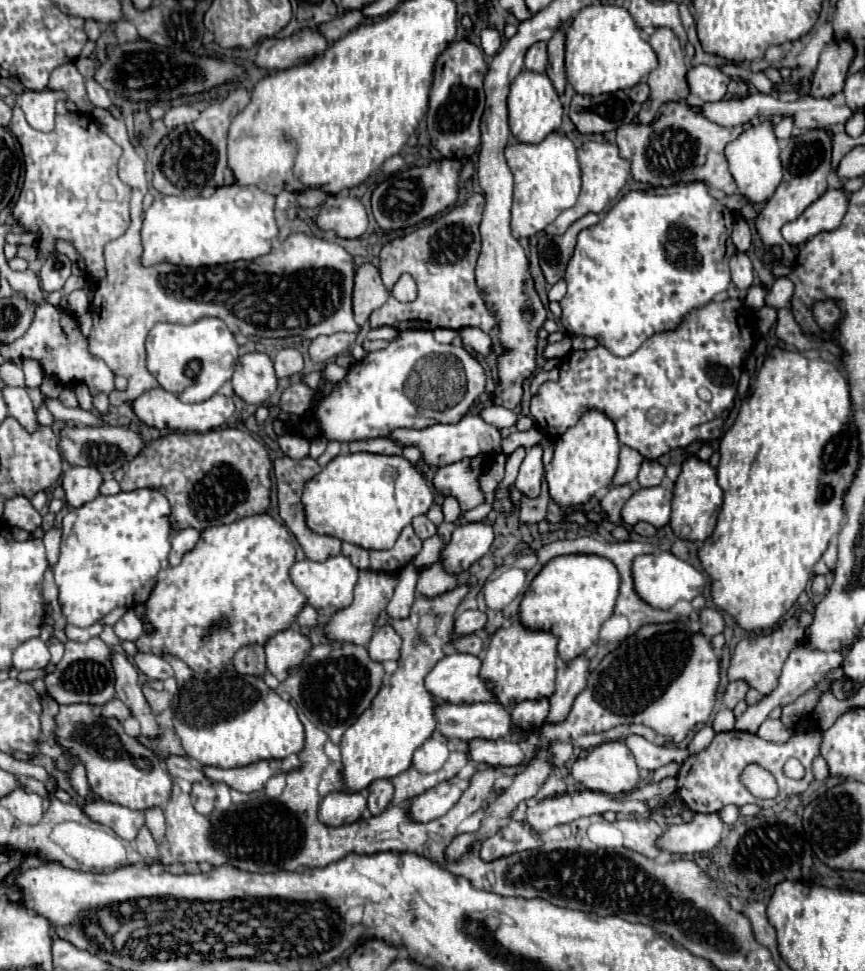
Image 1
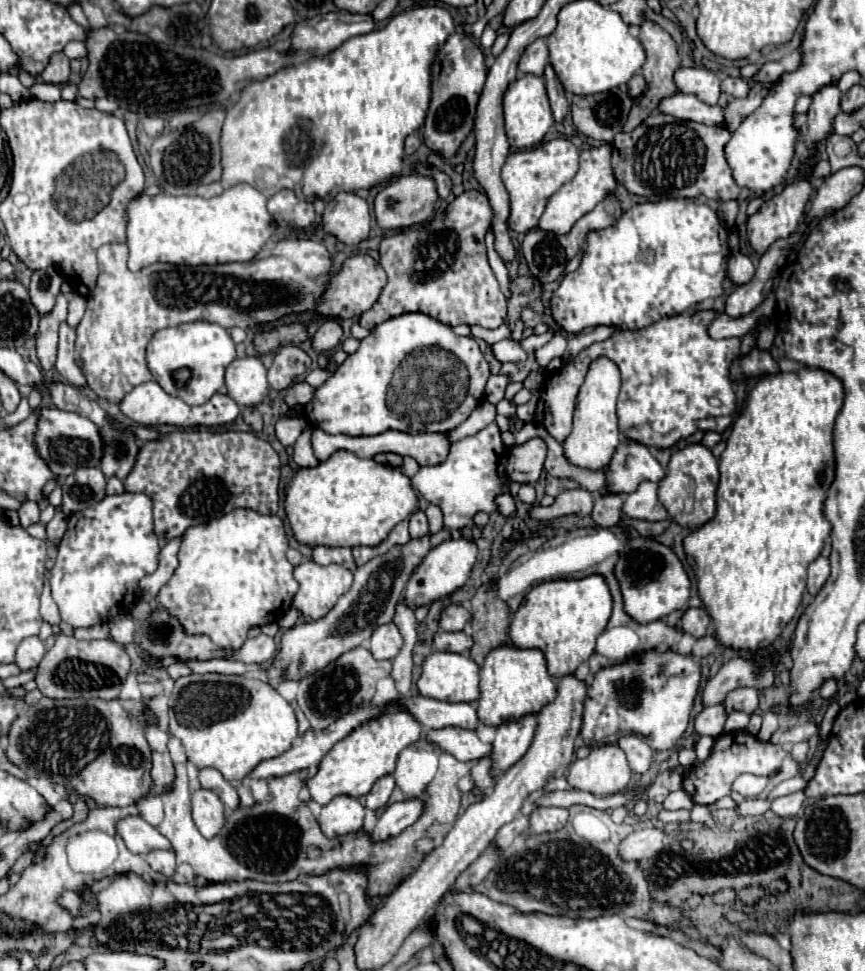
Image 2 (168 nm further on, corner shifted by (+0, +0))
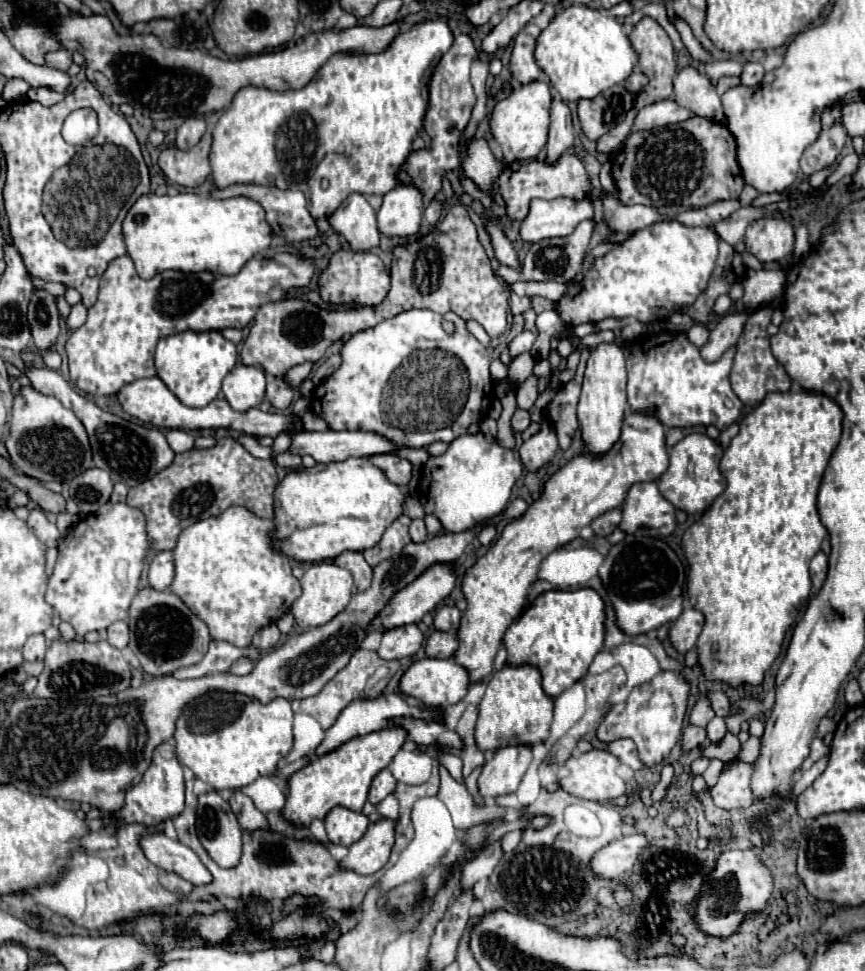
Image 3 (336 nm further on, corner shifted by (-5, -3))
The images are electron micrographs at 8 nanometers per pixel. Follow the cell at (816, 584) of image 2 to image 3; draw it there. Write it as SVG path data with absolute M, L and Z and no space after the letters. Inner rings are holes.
M819 551L815 555L815 559L811 561L811 581L813 581L813 587L819 591L823 587L823 581L827 577L827 567L829 567L829 561L827 561L827 555L823 551Z

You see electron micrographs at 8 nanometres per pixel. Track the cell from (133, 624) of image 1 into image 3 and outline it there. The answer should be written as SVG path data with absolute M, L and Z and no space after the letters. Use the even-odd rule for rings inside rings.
M125 621L113 623L111 627L107 627L107 633L109 633L109 639L107 639L107 641L109 641L113 647L119 647L119 649L127 647L127 643L129 643L129 627L127 627Z

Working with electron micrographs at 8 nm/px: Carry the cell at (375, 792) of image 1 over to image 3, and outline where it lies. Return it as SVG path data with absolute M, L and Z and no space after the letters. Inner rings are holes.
M387 769L387 771L381 771L381 773L373 779L373 783L371 783L369 801L371 801L373 805L381 803L389 793L395 791L395 787L397 787L397 781L395 781L395 777L391 775L391 771L389 771L389 769Z

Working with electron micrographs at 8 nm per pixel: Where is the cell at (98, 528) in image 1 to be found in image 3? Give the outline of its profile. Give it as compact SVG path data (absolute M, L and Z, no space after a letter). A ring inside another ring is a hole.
M105 503L93 515L87 515L69 531L67 537L59 539L59 557L55 563L55 573L49 579L45 601L57 611L63 621L69 621L79 637L89 631L107 629L111 623L127 619L131 601L137 593L143 563L149 551L145 515L141 509L127 503Z

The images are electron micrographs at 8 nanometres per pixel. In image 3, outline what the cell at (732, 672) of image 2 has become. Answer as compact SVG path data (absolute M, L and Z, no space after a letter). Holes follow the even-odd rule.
M699 697L697 705L693 707L691 715L689 715L689 721L691 725L699 725L699 727L705 727L711 719L715 717L715 711L711 709L711 703L707 697Z

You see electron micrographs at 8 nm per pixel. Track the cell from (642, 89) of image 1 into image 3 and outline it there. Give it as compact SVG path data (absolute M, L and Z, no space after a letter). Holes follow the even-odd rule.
M633 71L633 73L627 77L625 87L627 87L627 91L631 91L633 95L637 95L647 83L649 83L649 79L647 79L641 71Z

